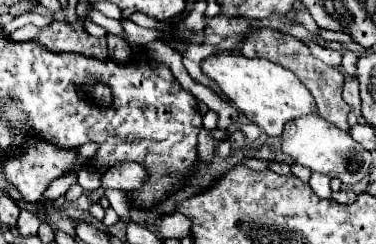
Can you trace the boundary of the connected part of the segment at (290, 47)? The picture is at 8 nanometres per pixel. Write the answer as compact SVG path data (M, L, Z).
M259 29L259 31L249 31L245 41L243 41L243 49L241 53L245 57L251 57L251 59L269 59L289 71L293 71L299 81L309 89L309 93L313 95L315 99L315 105L317 105L317 113L319 117L331 121L333 125L341 127L343 131L349 131L349 125L347 125L347 115L349 115L349 105L343 101L341 97L341 89L343 89L343 73L339 69L333 69L333 67L327 67L323 61L315 59L311 55L311 51L295 37L291 35L285 35L281 31L275 31L275 29Z

